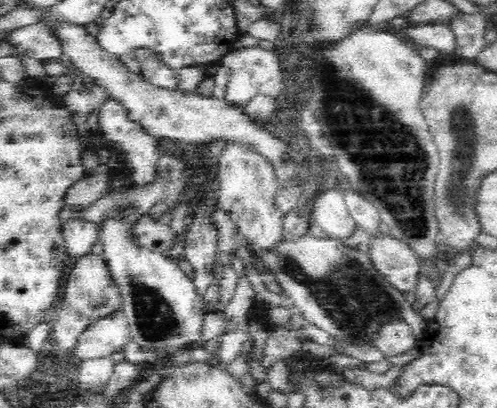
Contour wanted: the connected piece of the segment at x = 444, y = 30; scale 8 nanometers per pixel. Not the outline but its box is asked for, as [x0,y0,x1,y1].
[408,22,457,56]

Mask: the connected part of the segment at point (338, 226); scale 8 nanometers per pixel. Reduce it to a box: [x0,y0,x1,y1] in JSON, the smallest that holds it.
[310,187,356,241]

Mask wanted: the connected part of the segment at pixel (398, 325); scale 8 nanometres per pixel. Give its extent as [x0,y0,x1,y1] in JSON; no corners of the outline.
[375,321,418,357]

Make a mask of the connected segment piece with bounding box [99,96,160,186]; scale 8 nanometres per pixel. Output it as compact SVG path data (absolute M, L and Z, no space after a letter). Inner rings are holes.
M111 96L106 97L100 108L99 124L106 139L114 143L117 152L120 152L124 160L131 166L134 184L138 186L150 184L156 178L157 162L160 155L159 140L152 137L142 125L130 120L127 107Z

